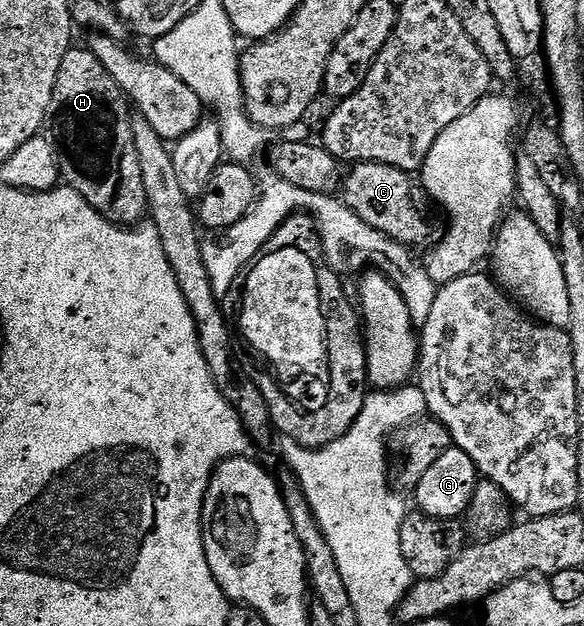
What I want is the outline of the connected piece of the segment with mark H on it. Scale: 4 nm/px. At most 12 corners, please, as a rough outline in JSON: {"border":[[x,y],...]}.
{"border":[[89,48],[60,60],[61,181],[115,226],[148,214],[128,99]]}

